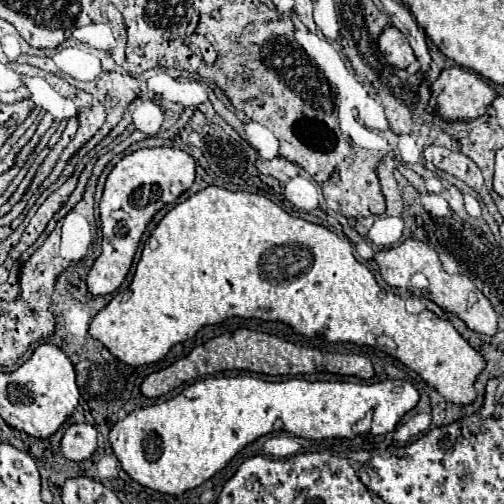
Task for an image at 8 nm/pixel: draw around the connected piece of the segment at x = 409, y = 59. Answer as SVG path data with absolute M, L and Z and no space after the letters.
M395 26L383 30L379 36L379 50L385 56L385 60L397 68L407 68L415 62L413 48L409 46L403 32L399 32Z

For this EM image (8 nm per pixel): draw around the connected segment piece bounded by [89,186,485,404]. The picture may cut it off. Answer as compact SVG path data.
M207 186L205 190L189 196L185 202L177 204L173 210L169 210L165 214L165 218L157 224L157 228L151 232L151 236L159 242L159 246L155 250L143 250L143 256L137 264L133 282L129 286L127 292L113 296L113 300L93 318L91 326L89 326L89 334L93 338L97 338L99 342L103 342L105 348L109 348L109 352L113 356L117 356L121 362L131 364L131 366L143 366L143 364L153 364L159 362L161 358L165 358L165 354L179 342L185 342L189 338L193 338L203 326L209 324L219 324L227 318L239 316L239 318L259 318L259 320L277 320L277 322L285 322L289 324L295 332L305 334L305 336L316 336L322 334L329 343L337 342L353 342L353 344L361 344L361 346L373 346L373 334L385 334L389 338L395 340L397 344L397 360L401 360L407 368L415 370L429 386L433 386L445 400L453 402L453 404L473 404L477 398L475 392L475 380L477 376L483 372L485 368L485 360L483 356L471 348L471 344L467 344L467 340L463 336L459 336L459 332L453 328L453 324L449 320L439 318L437 314L423 310L419 314L407 314L405 310L405 302L393 294L393 292L385 292L375 276L369 272L369 268L365 268L361 262L357 262L357 258L353 256L353 246L349 240L339 238L337 234L333 234L331 230L313 224L313 222L305 222L303 218L295 218L291 214L287 214L285 210L281 210L275 202L271 202L269 198L261 196L261 194L249 194L249 192L231 192L219 186Z

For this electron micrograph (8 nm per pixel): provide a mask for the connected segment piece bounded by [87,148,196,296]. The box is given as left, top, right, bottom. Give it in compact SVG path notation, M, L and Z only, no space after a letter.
M145 148L123 156L111 170L101 198L101 256L93 262L87 274L91 294L113 294L125 280L141 236L151 218L167 204L175 202L195 180L196 163L191 154L179 148Z

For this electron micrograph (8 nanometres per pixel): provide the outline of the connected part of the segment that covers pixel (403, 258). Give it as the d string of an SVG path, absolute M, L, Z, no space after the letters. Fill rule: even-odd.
M409 238L389 250L381 250L375 254L375 262L379 264L379 272L389 286L403 288L417 296L429 298L443 310L455 312L471 330L479 334L493 336L497 332L497 314L491 302L481 294L477 286L465 274L447 274L439 262L437 252L431 246L423 244L421 240Z

